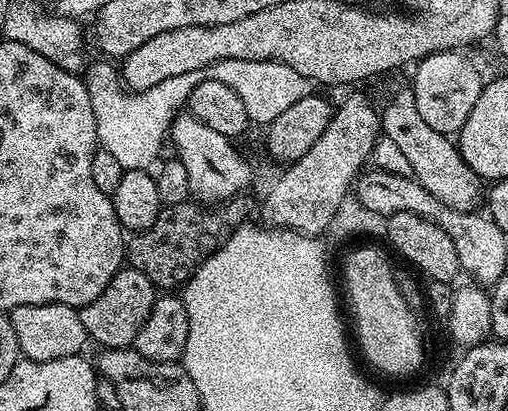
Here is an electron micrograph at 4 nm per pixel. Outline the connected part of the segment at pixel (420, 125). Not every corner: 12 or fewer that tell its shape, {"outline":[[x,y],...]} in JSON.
{"outline":[[412,91],[380,105],[379,128],[412,179],[443,206],[487,196],[448,135],[423,122]]}

